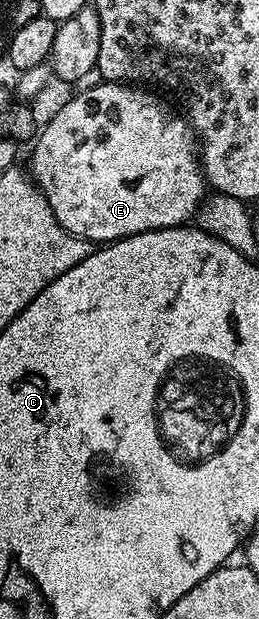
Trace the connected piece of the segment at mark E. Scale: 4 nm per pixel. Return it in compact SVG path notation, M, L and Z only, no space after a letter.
M100 82L91 88L76 91L76 96L72 100L67 100L51 117L47 120L47 125L38 129L34 137L33 145L35 149L31 152L31 165L29 171L31 179L45 194L57 222L69 230L69 234L79 236L83 240L92 242L110 242L113 240L124 240L127 236L135 236L138 232L152 232L158 228L178 228L186 225L187 220L196 215L200 204L205 199L205 181L201 167L201 156L197 151L196 141L190 124L178 111L174 112L163 100L158 100L154 96L154 91L143 86L132 86L129 84L113 84L110 82Z

